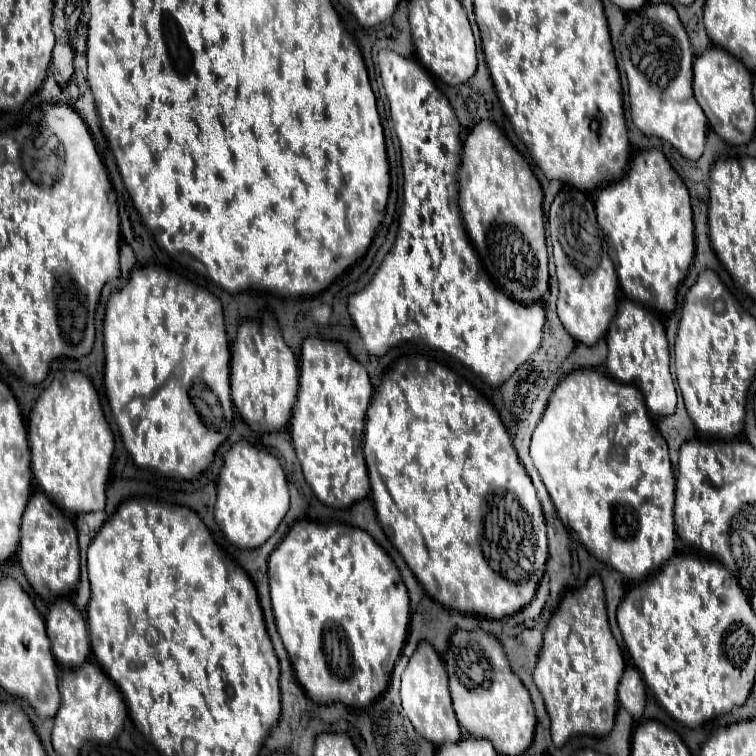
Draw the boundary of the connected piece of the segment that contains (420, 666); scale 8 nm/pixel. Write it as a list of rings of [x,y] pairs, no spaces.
[[[424,641],[424,643],[420,643],[420,647],[416,647],[416,651],[402,675],[400,697],[402,697],[402,707],[404,707],[410,723],[424,739],[428,739],[434,745],[456,743],[458,739],[462,739],[460,725],[452,711],[448,675],[444,671],[444,663],[442,663],[440,655],[436,653],[436,649],[432,649],[430,643]]]

